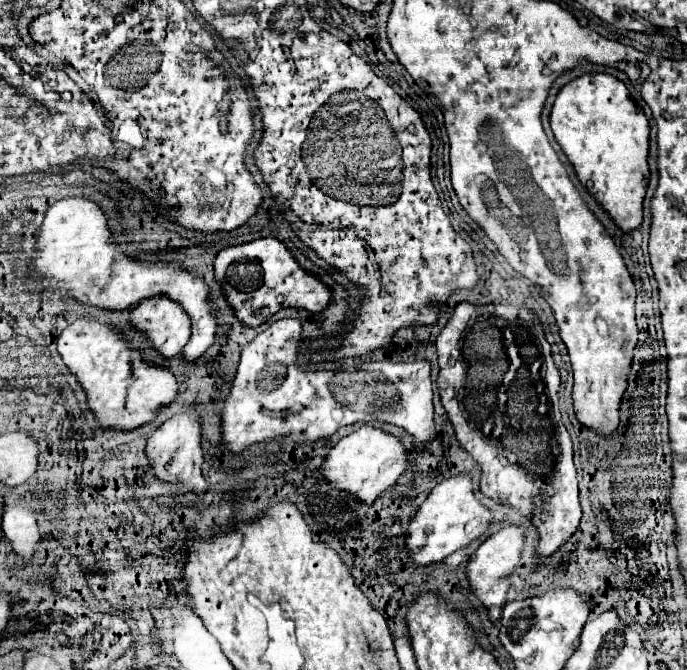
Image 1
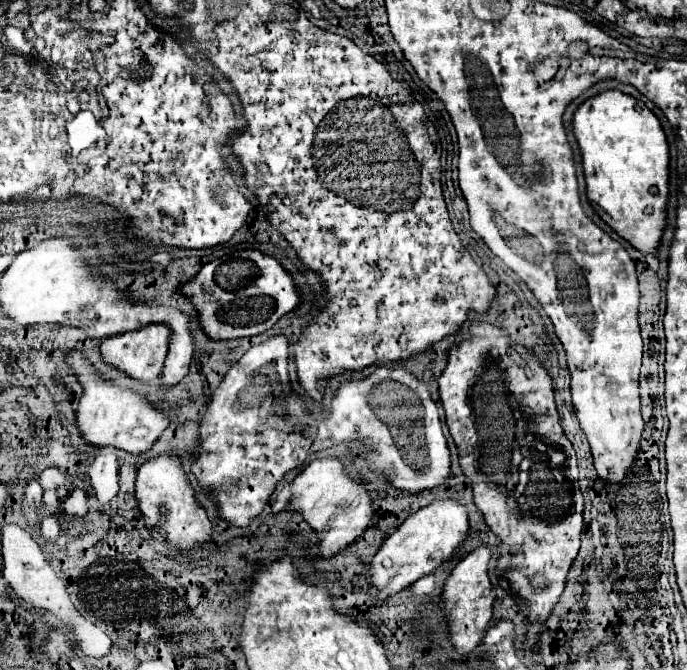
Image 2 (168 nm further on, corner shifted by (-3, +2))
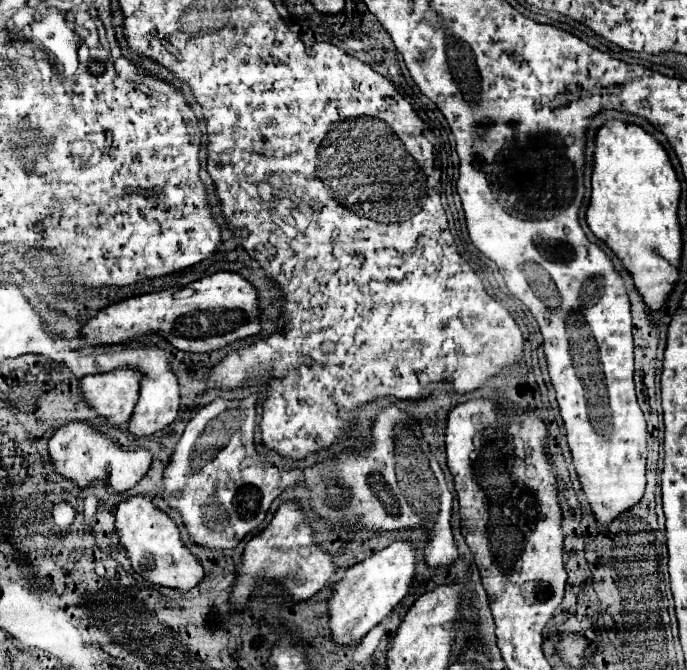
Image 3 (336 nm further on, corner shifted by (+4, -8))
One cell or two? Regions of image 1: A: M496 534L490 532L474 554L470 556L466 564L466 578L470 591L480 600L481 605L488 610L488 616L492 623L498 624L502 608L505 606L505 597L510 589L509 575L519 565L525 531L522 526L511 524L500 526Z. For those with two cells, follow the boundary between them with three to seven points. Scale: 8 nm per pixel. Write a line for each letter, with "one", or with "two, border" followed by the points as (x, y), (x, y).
A: one

